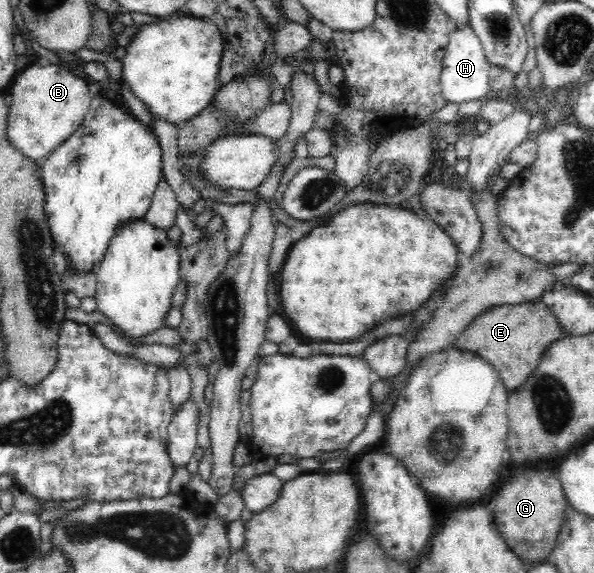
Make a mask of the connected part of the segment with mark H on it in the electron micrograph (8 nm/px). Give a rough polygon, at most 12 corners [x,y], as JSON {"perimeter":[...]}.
{"perimeter":[[468,24],[450,35],[440,93],[446,103],[490,94],[490,63]]}

